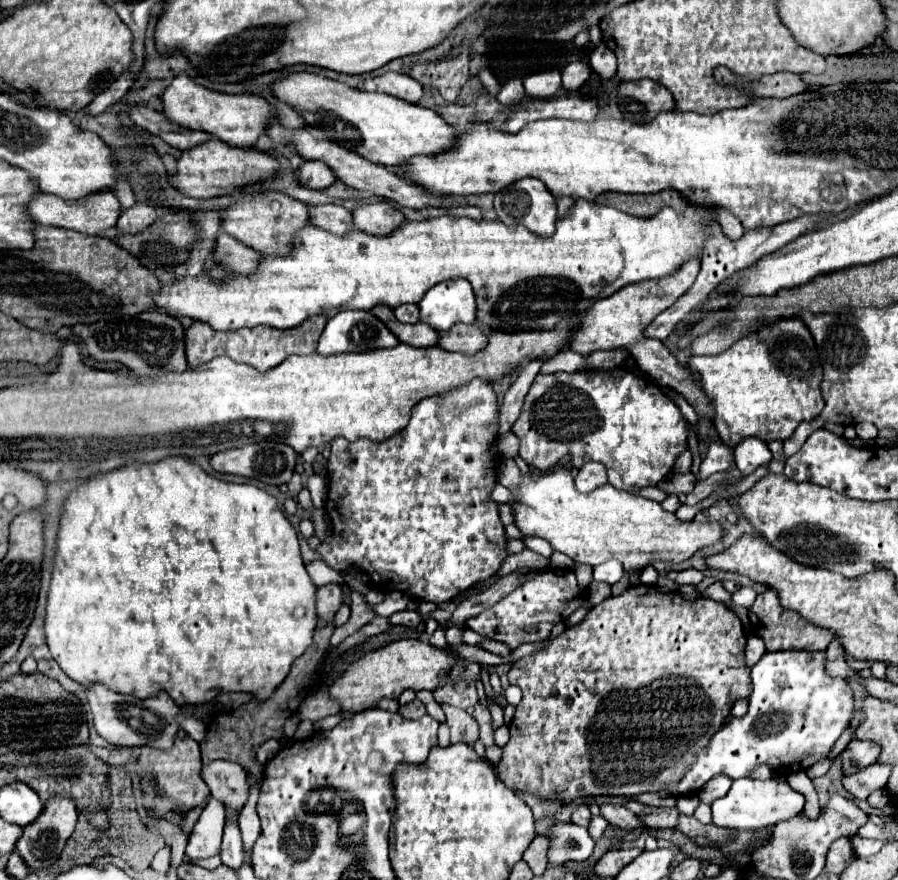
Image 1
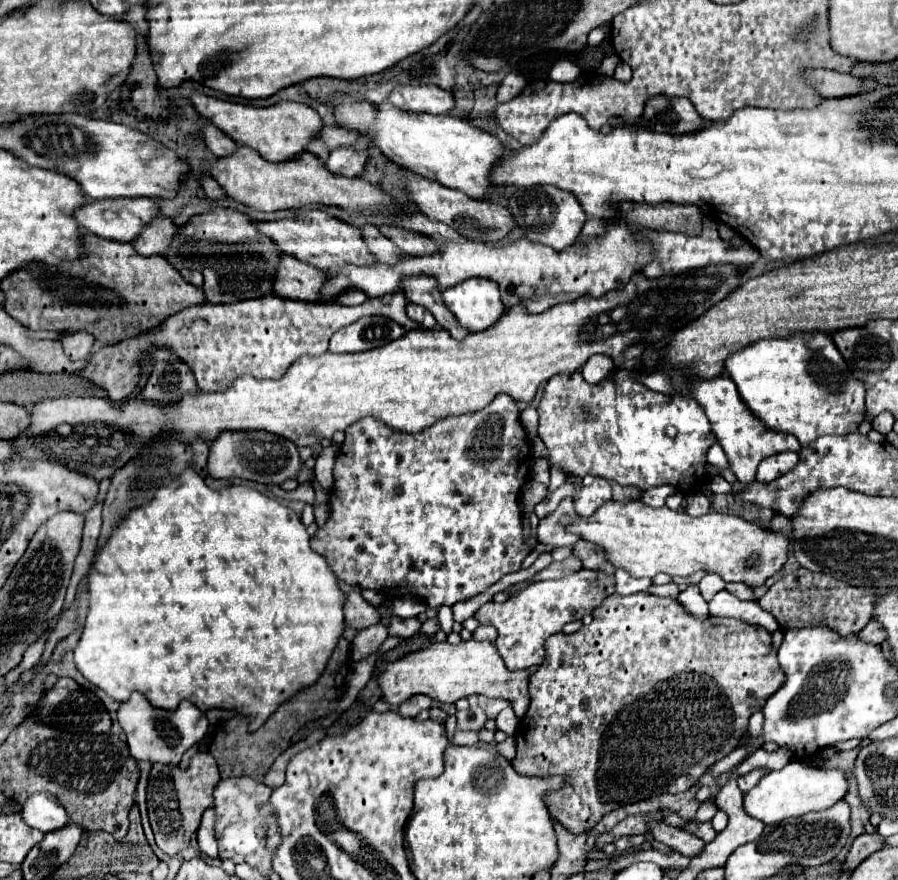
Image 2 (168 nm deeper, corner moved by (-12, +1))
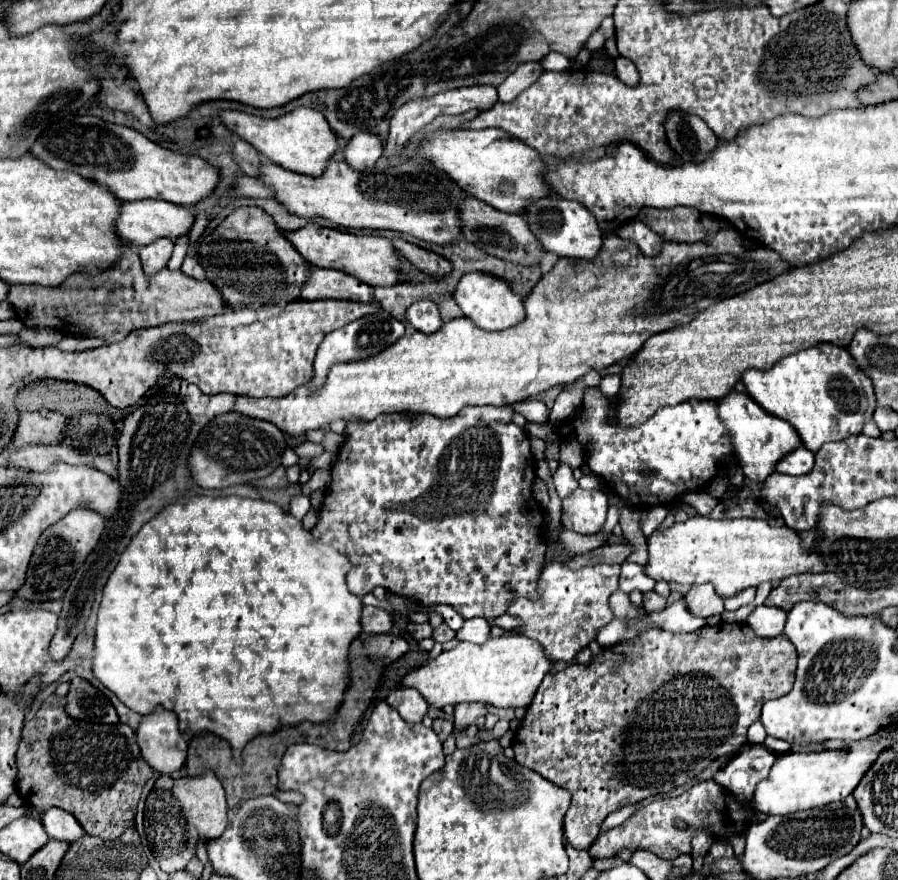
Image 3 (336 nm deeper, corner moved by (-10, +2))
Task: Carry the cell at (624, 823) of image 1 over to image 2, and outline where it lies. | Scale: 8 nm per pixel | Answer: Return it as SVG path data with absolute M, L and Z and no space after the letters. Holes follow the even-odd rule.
M658 823L658 827L654 831L650 831L650 835L656 841L660 841L660 843L672 847L672 849L676 849L684 857L696 857L706 847L706 843L702 839L698 839L696 835L686 833L682 829L676 829L676 827L670 827L668 823Z

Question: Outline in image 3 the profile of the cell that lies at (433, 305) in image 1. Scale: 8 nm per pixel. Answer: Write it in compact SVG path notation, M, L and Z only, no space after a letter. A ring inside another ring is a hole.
M472 272L464 274L454 290L454 300L464 312L466 318L470 318L478 328L496 332L496 330L506 330L508 326L518 324L524 320L524 306L522 306L522 296L514 294L506 280L482 272Z

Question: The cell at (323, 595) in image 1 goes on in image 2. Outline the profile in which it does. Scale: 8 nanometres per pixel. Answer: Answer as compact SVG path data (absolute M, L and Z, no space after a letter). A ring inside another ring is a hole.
M350 591L346 595L346 605L344 605L344 617L346 617L346 625L354 627L356 631L362 631L366 627L372 627L376 623L380 623L380 613L376 607L372 607L370 603L364 601L364 597L360 595L360 591Z

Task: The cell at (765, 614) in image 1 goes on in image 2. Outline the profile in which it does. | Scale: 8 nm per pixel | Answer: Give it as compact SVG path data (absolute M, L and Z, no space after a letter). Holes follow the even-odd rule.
M804 567L798 571L778 579L768 593L758 601L760 607L768 613L772 613L782 629L792 627L806 627L820 623L822 619L834 627L840 635L856 635L870 619L876 607L876 591L864 589L864 587L852 587L848 583L842 583L826 573L812 573Z

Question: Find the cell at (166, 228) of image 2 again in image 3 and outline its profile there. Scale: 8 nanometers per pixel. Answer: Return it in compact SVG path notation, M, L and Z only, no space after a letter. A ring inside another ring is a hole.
M158 238L158 242L142 246L140 248L140 260L142 260L144 272L156 274L158 270L162 270L172 256L172 248L174 248L174 242L170 238Z

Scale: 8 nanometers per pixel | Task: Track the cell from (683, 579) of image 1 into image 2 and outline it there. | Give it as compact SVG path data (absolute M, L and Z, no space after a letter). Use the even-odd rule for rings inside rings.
M710 573L704 575L702 581L698 583L704 601L712 601L712 597L714 597L718 591L722 591L724 585L726 585L726 583L722 581L722 577L718 577L718 575L710 575Z

